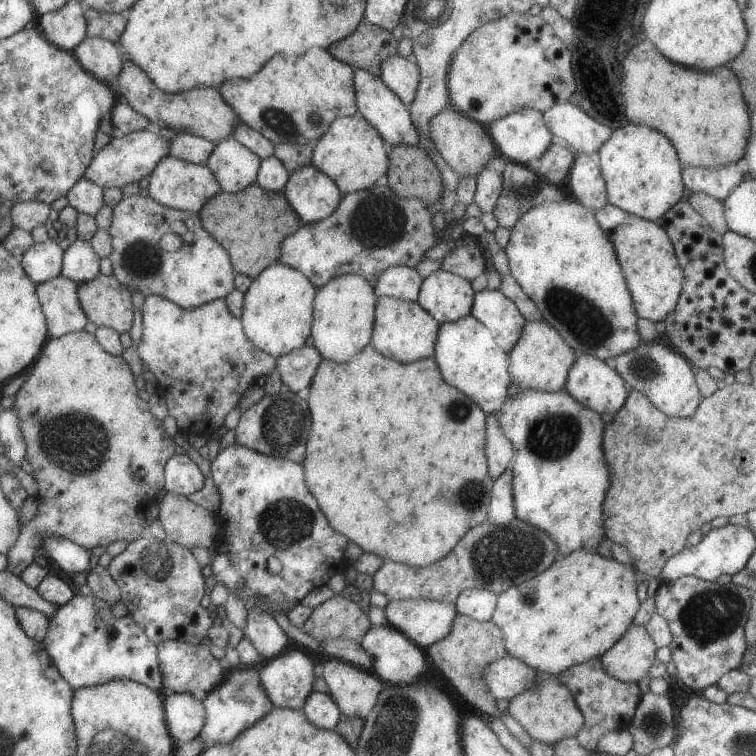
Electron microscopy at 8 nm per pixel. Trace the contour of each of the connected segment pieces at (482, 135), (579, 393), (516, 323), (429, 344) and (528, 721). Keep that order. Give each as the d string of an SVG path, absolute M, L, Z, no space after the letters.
M451 105L431 119L431 140L448 166L461 177L477 178L484 167L489 164L488 161L498 155L495 142L487 127L468 118Z
M578 354L569 370L565 390L581 405L598 414L616 414L630 391L616 369L603 360L582 354Z
M499 290L475 291L471 315L491 330L496 344L508 354L527 323L512 299Z
M378 297L375 306L375 323L371 344L386 358L401 363L413 363L418 359L435 358L439 322L416 301L394 297Z
M537 672L537 684L508 701L510 704L506 712L523 726L534 741L554 745L563 738L575 737L585 721L570 689L554 675Z

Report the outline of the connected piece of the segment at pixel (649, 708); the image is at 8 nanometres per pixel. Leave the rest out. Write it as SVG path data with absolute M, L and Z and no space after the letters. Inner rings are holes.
M652 691L643 694L628 729L633 736L633 749L639 755L673 746L677 739L677 719L672 700Z

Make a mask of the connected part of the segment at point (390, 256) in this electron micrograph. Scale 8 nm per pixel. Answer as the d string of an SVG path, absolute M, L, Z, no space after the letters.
M374 185L372 188L356 191L341 198L337 209L328 218L302 226L282 240L278 262L299 270L317 288L322 288L340 275L358 275L365 278L375 288L380 275L390 267L415 268L425 259L425 252L442 237L432 226L433 215L422 199L407 199L398 196L389 185Z

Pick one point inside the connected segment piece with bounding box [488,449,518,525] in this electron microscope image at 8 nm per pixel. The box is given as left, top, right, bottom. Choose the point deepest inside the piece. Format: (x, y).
(502, 510)

